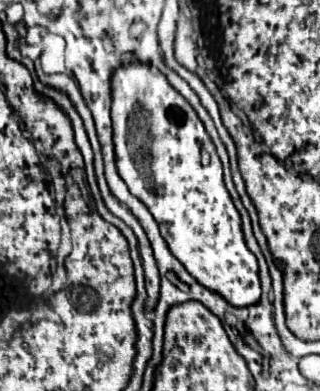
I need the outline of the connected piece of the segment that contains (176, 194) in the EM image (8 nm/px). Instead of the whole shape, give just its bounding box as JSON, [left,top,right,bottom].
[110,61,262,309]

